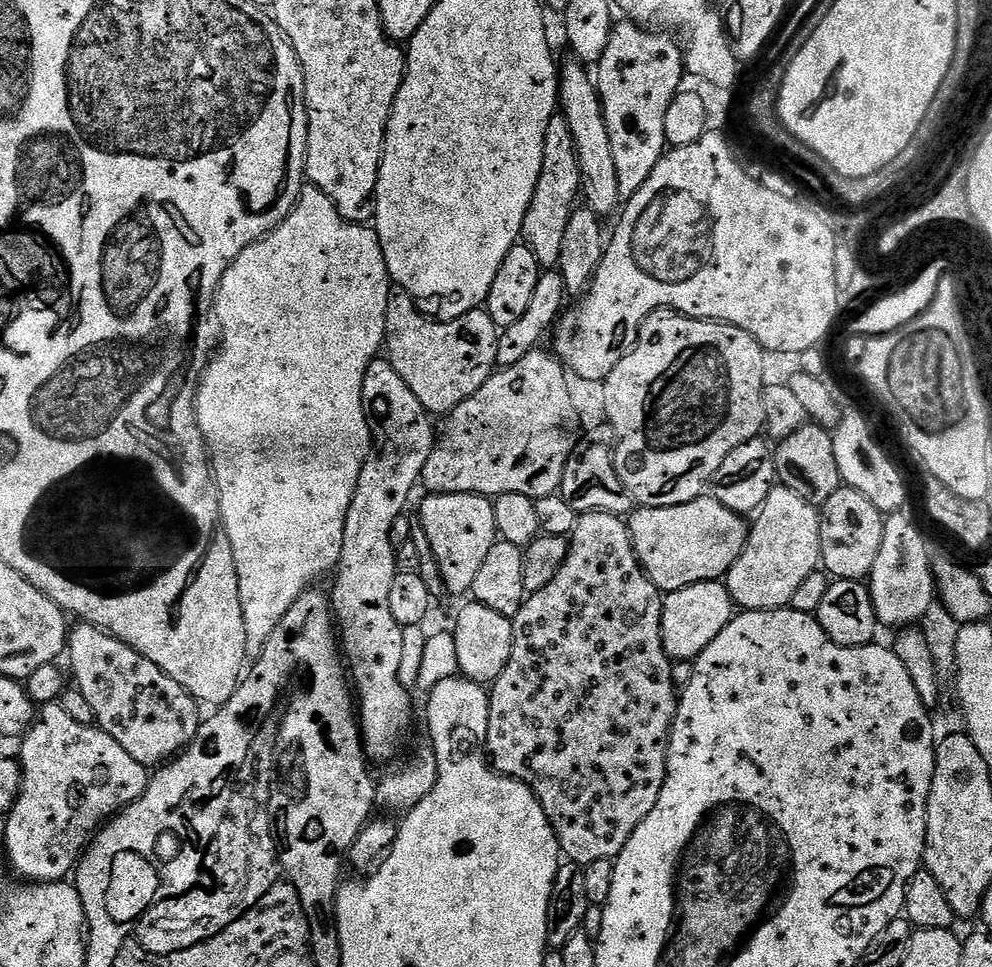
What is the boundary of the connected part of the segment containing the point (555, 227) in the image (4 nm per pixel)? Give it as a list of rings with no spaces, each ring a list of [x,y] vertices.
[[[563,115],[553,116],[544,147],[544,166],[536,187],[534,198],[530,202],[530,210],[524,219],[522,233],[523,243],[538,258],[545,269],[552,270],[559,265],[562,254],[562,240],[566,238],[566,226],[570,226],[570,218],[578,207],[582,196],[582,165],[576,146],[576,138],[571,128],[564,121]]]

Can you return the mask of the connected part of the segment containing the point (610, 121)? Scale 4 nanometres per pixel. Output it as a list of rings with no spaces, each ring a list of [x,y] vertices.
[[[623,22],[624,24],[617,23],[615,25],[612,40],[608,43],[608,50],[604,53],[604,57],[600,59],[598,65],[598,71],[595,73],[594,79],[600,89],[600,103],[604,106],[604,117],[606,118],[606,126],[608,127],[608,133],[610,134],[610,146],[614,150],[614,166],[618,170],[618,190],[621,197],[627,198],[635,194],[635,192],[643,186],[646,182],[646,178],[650,178],[650,174],[654,170],[654,166],[658,166],[660,159],[664,157],[666,151],[666,145],[668,139],[666,138],[666,110],[670,110],[670,102],[676,93],[681,91],[684,78],[686,79],[685,69],[685,53],[682,48],[675,44],[671,40],[671,35],[665,34],[660,30],[645,30],[643,27],[636,23]]]

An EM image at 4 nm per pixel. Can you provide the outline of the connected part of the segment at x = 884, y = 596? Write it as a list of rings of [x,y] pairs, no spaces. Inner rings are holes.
[[[907,511],[889,513],[885,517],[882,549],[874,560],[874,570],[868,577],[869,592],[874,602],[877,621],[902,628],[919,623],[936,602],[933,559],[925,538],[906,514]]]

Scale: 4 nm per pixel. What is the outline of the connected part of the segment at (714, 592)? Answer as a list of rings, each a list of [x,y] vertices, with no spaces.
[[[707,580],[682,590],[674,590],[663,597],[662,642],[666,654],[673,661],[695,661],[696,657],[722,634],[722,630],[731,622],[734,615],[734,601],[727,587],[715,580]]]

